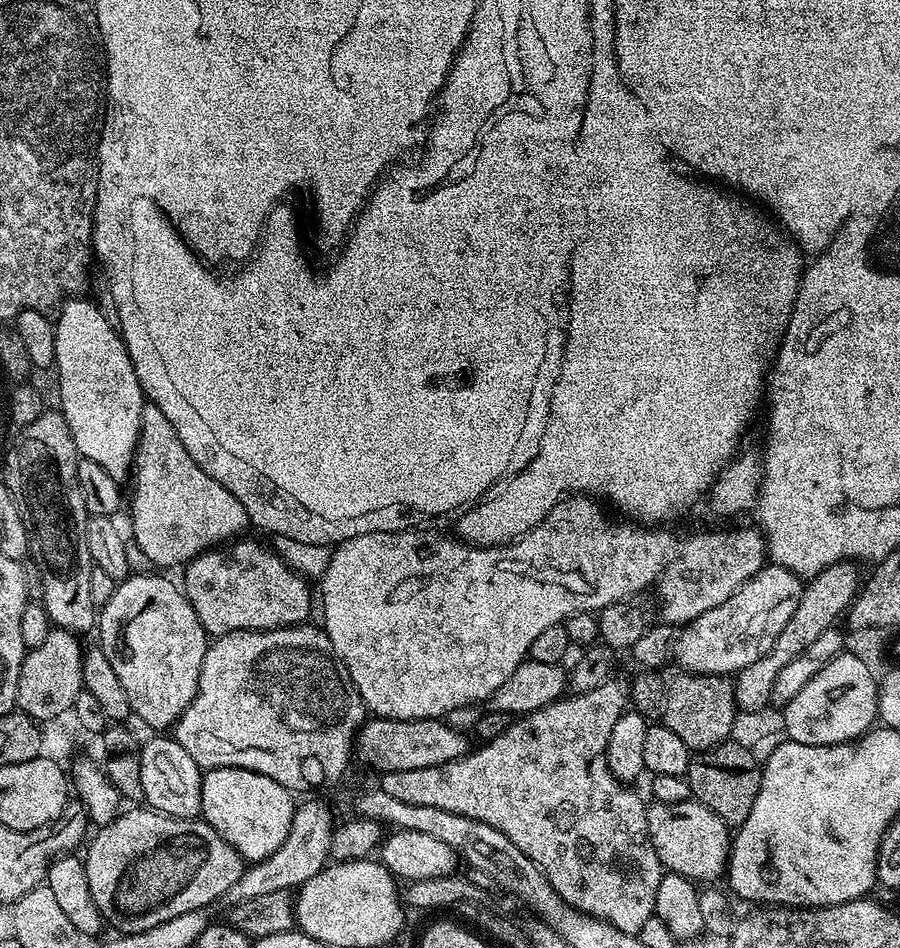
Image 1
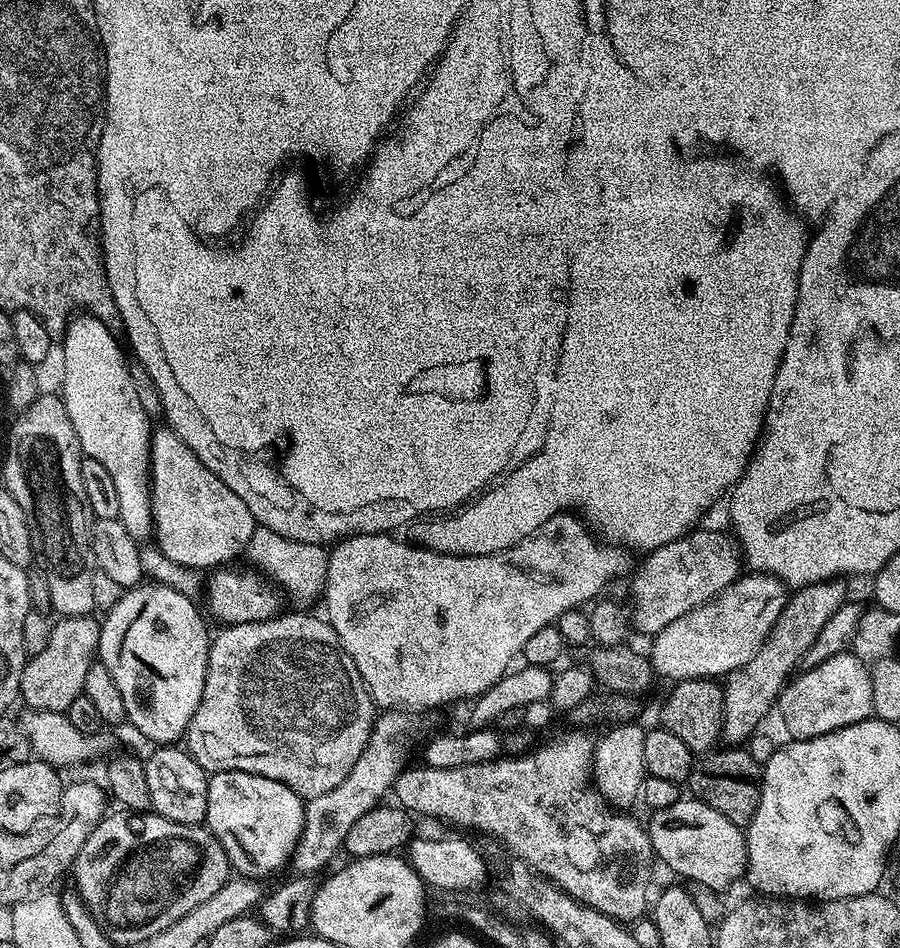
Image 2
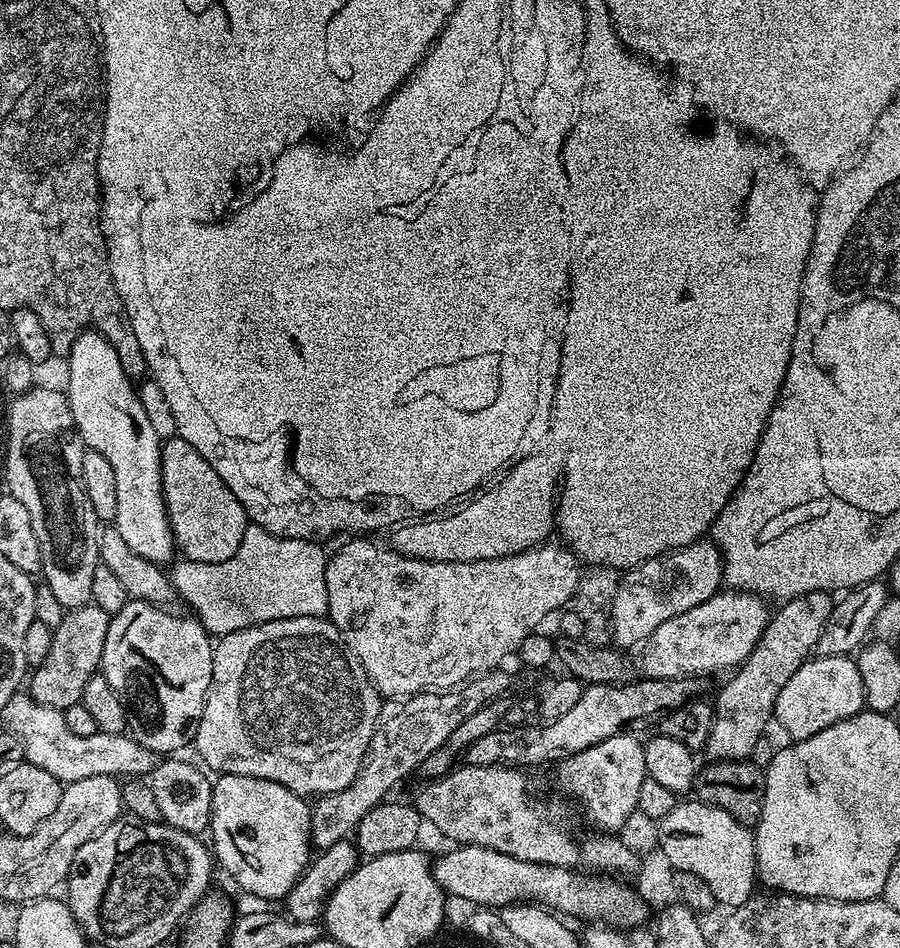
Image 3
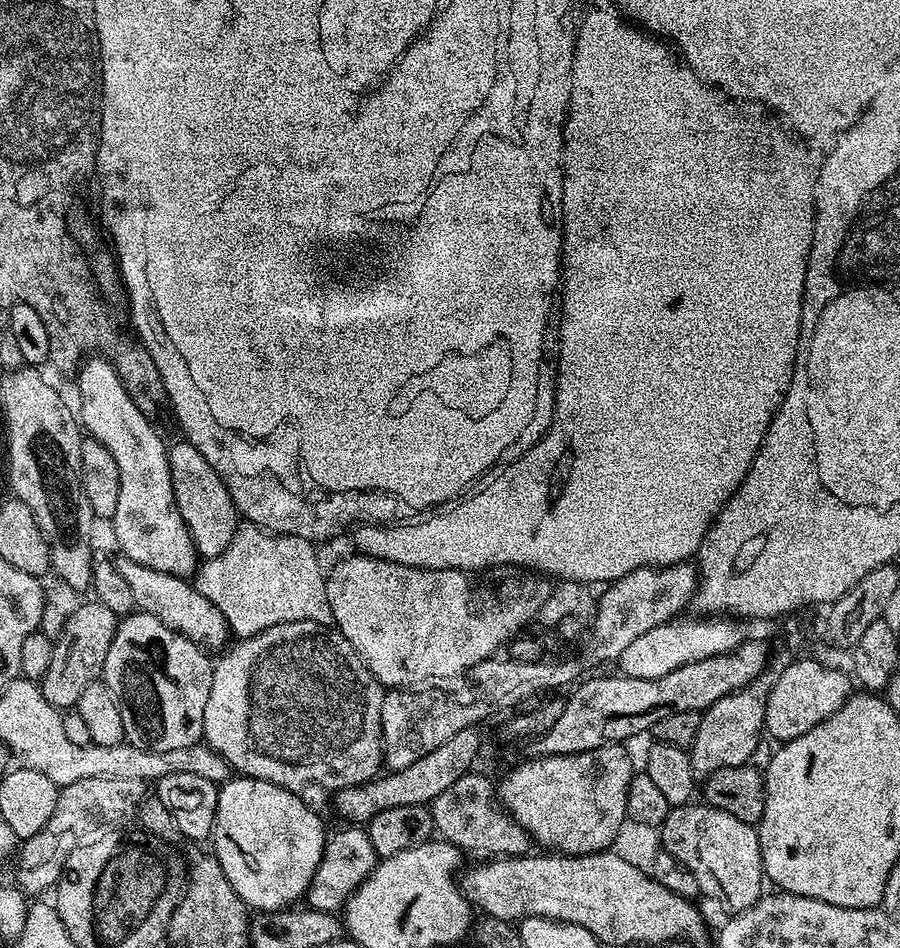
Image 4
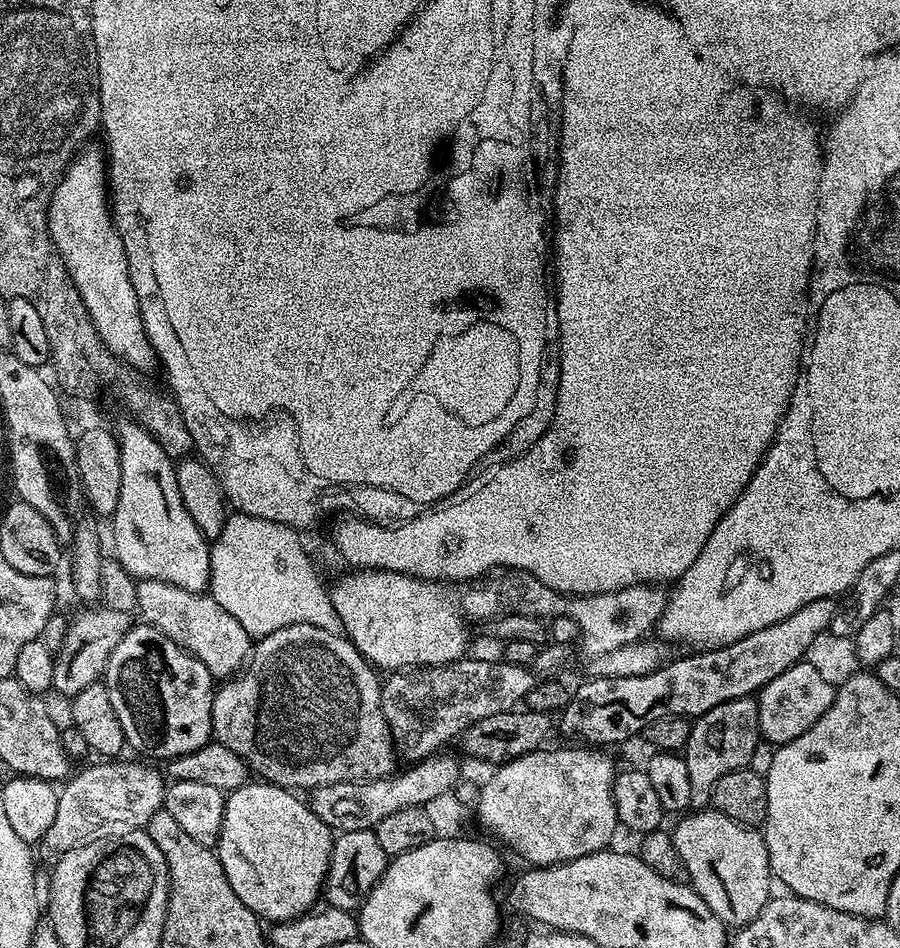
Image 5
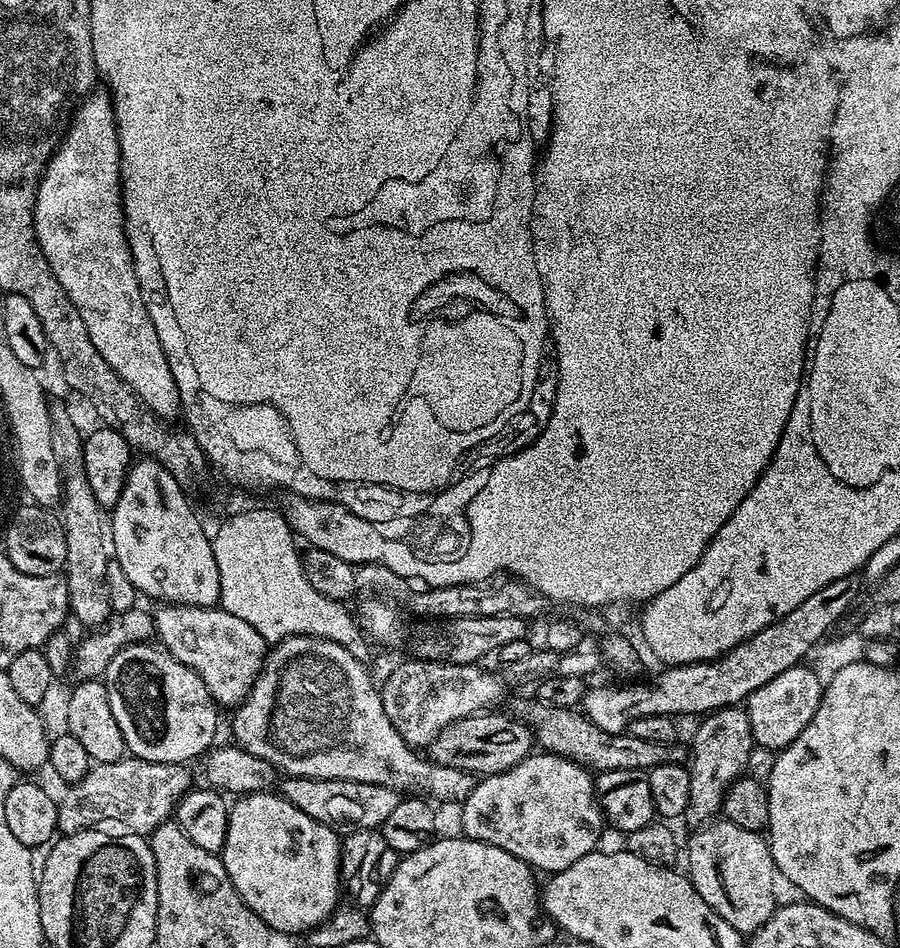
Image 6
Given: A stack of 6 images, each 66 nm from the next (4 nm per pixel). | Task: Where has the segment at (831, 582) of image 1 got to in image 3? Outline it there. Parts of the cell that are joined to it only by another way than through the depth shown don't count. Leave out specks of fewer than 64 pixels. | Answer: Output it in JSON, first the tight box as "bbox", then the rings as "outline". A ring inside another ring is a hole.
{"bbox":[702,592,834,761],"outline":[[[811,592],[798,598],[790,598],[771,613],[764,632],[758,638],[751,656],[731,673],[732,676],[720,688],[714,699],[713,720],[709,737],[702,749],[709,761],[746,760],[751,757],[758,738],[766,735],[768,720],[773,719],[776,699],[798,671],[816,651],[816,643],[830,618],[834,600],[829,593]]]}

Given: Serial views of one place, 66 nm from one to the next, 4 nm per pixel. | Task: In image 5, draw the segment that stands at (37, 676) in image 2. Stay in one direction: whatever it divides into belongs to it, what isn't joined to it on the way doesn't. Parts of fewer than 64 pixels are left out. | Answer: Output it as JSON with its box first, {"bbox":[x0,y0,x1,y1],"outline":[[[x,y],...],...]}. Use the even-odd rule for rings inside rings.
{"bbox":[52,606,134,698],"outline":[[[88,606],[80,617],[73,619],[68,625],[68,633],[62,648],[55,653],[54,682],[52,692],[55,695],[71,698],[82,694],[86,686],[97,683],[104,675],[104,667],[108,665],[110,654],[126,633],[134,627],[134,616],[131,612],[110,610],[103,606]]]}

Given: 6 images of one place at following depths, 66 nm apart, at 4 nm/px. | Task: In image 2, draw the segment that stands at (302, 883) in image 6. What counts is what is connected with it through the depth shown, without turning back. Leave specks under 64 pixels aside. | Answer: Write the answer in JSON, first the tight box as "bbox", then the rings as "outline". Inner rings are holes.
{"bbox":[206,772,305,876],"outline":[[[213,772],[206,790],[206,827],[226,850],[229,865],[239,875],[272,876],[292,858],[304,825],[305,801],[290,786],[274,778],[245,772]]]}

